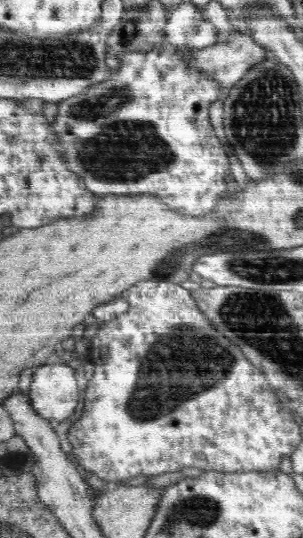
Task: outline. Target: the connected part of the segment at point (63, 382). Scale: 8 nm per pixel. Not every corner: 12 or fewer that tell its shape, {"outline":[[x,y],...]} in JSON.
{"outline":[[34,368],[28,398],[45,419],[69,419],[79,403],[73,369]]}

